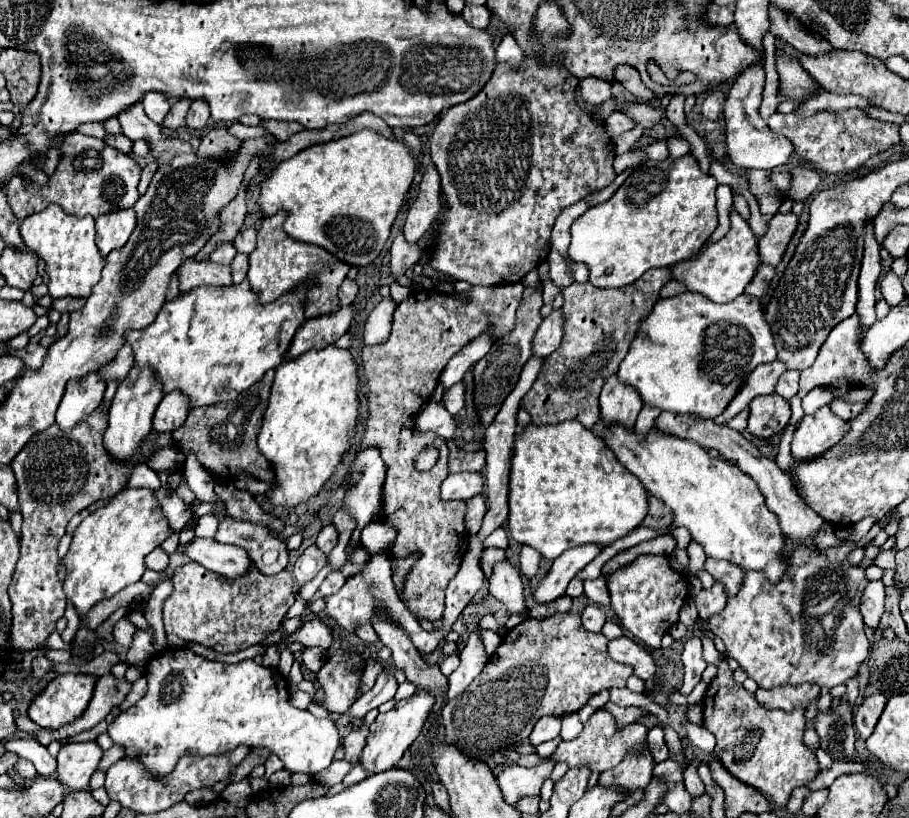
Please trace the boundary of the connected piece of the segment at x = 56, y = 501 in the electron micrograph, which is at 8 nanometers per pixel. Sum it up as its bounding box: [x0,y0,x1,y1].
[9,404,133,654]

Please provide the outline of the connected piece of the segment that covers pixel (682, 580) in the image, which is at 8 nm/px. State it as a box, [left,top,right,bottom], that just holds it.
[607,556,687,648]

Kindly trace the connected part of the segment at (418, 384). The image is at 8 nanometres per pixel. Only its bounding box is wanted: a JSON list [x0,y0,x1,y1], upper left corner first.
[363,282,523,622]

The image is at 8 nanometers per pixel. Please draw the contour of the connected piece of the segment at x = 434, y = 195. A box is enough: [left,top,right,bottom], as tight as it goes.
[403,164,441,242]

